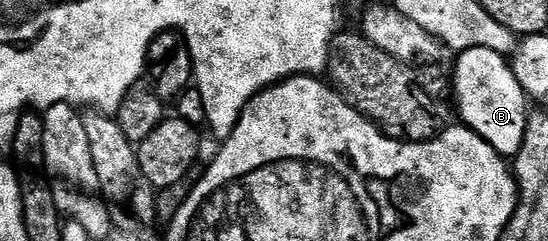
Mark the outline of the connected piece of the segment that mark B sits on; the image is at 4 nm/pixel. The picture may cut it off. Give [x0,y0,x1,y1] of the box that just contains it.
[450,48,530,156]

